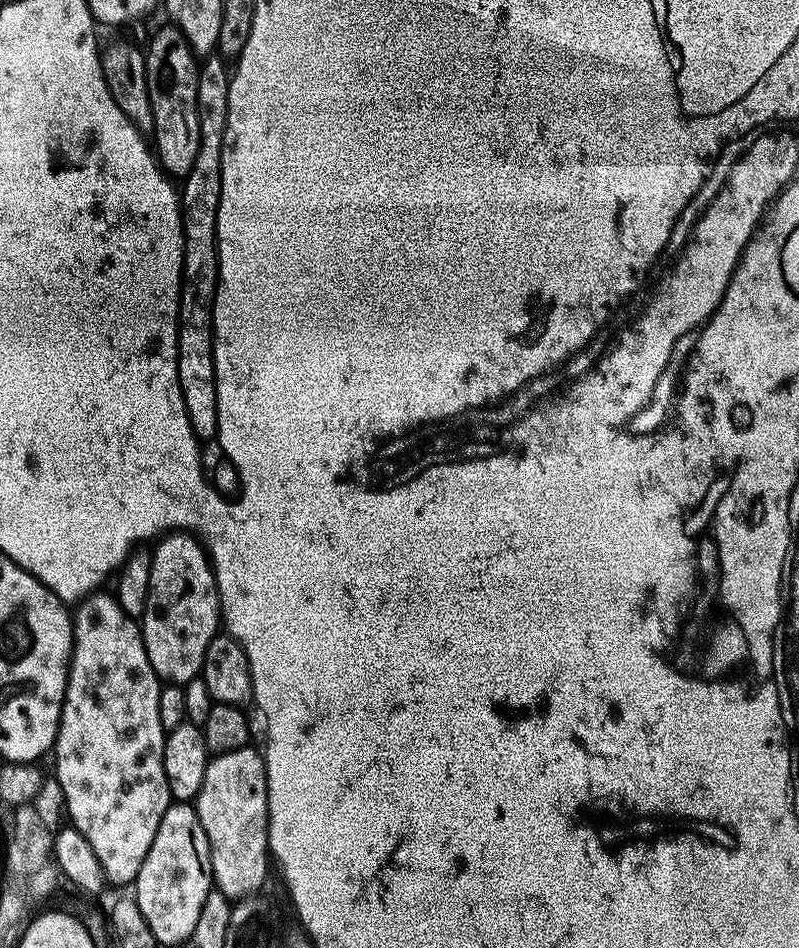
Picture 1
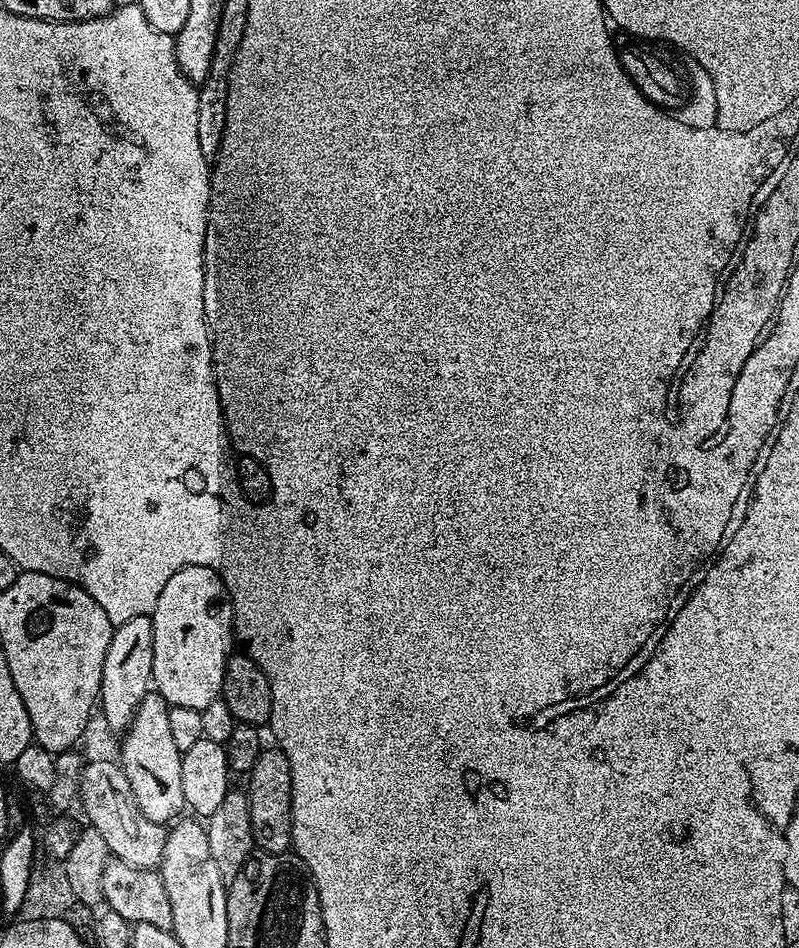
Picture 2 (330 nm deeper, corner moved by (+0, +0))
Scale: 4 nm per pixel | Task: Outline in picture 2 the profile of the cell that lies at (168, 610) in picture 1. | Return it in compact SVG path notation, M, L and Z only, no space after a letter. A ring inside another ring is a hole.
M191 564L162 589L151 614L154 626L154 670L152 687L174 707L202 711L221 699L224 671L234 652L234 601L222 578L201 564Z

